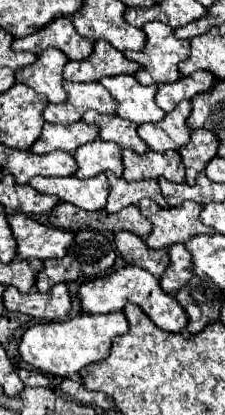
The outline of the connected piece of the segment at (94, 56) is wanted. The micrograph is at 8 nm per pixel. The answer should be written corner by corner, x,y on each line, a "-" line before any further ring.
96,40
94,50
84,60
70,60
64,66
64,80
68,82
96,82
104,76
118,76
118,74
136,74
140,70
138,62
124,58
120,50
116,50
106,40

